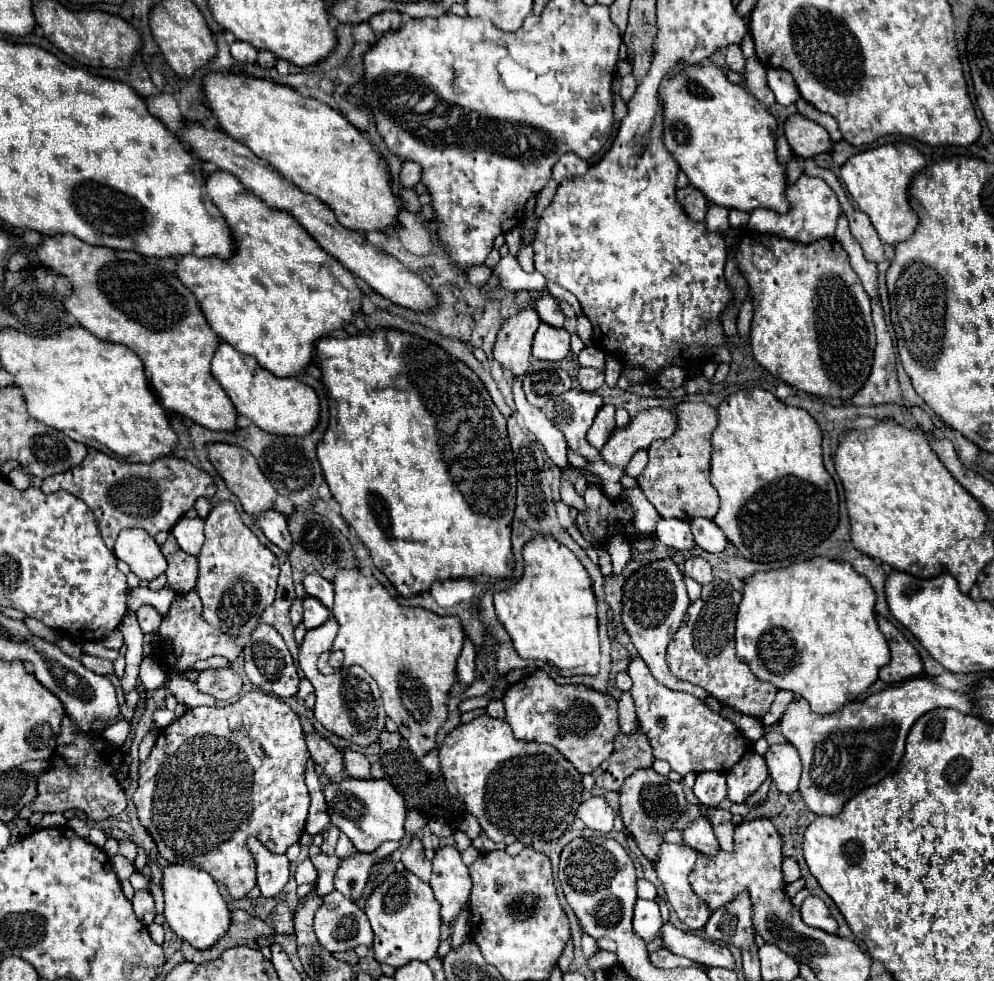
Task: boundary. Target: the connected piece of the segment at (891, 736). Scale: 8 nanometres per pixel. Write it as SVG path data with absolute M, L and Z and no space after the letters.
M915 677L887 687L861 703L853 701L845 705L833 715L819 715L811 711L807 701L795 699L783 713L779 727L801 755L803 775L799 791L807 807L817 815L839 815L851 797L897 769L905 753L905 739L911 725L927 711L939 707L953 707L967 715L975 713L969 695L963 691L949 691L927 677Z

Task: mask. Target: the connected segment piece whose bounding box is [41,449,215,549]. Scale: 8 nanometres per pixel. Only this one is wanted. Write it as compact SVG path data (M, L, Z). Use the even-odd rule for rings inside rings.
M89 449L89 455L81 465L71 467L63 475L51 475L41 485L43 493L55 493L59 489L69 491L87 503L95 513L101 537L109 549L113 549L121 529L139 527L155 537L159 531L171 531L199 497L211 499L215 495L213 477L183 459L163 457L149 465L127 463L95 449Z

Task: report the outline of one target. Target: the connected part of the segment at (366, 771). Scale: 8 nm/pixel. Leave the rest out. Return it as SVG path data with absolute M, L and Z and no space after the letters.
M343 751L343 761L347 775L353 779L371 779L371 763L369 759L359 751Z

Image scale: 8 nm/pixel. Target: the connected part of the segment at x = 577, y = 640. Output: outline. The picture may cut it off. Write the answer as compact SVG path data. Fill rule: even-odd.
M535 537L523 547L525 575L511 589L495 593L495 611L523 659L539 659L565 675L599 673L597 601L581 561L553 537Z

